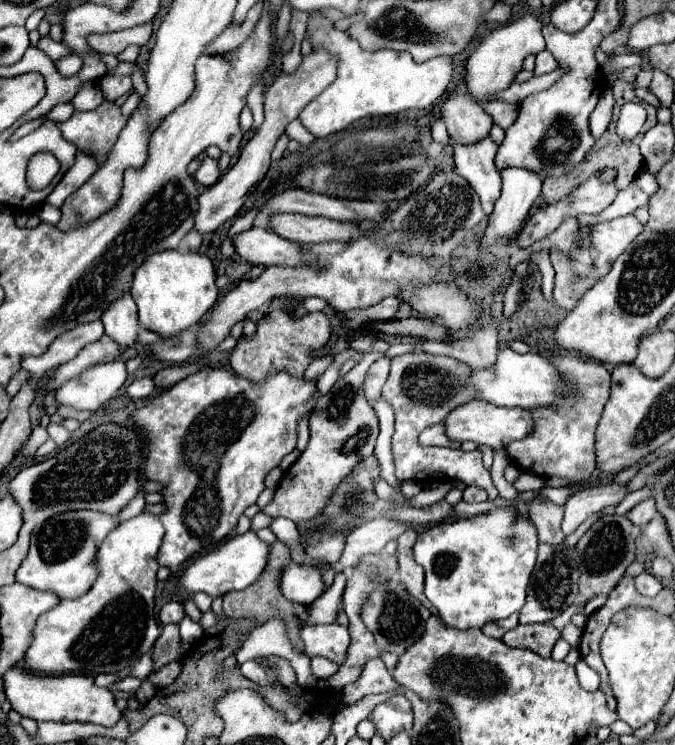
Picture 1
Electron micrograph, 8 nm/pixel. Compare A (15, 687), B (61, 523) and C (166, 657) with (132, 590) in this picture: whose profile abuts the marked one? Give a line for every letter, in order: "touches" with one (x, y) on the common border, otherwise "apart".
A: touches (56, 673)
B: touches (97, 566)
C: touches (156, 639)

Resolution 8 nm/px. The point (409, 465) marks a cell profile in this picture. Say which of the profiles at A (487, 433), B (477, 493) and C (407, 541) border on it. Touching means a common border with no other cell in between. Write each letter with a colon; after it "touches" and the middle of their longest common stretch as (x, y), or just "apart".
A: touches (456, 407)
B: touches (480, 487)
C: apart

